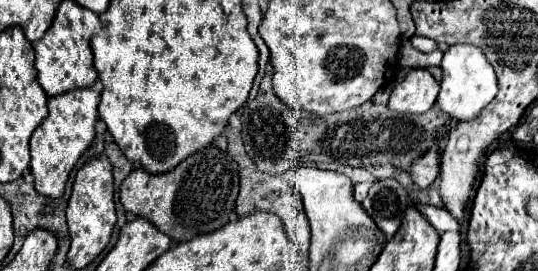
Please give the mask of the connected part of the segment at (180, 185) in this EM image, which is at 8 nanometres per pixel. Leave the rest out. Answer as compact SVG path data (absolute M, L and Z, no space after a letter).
M209 145L187 157L173 171L151 175L145 169L133 169L123 181L119 201L125 211L151 221L173 243L189 241L195 235L211 233L235 219L235 199L239 193L239 167L229 153Z

